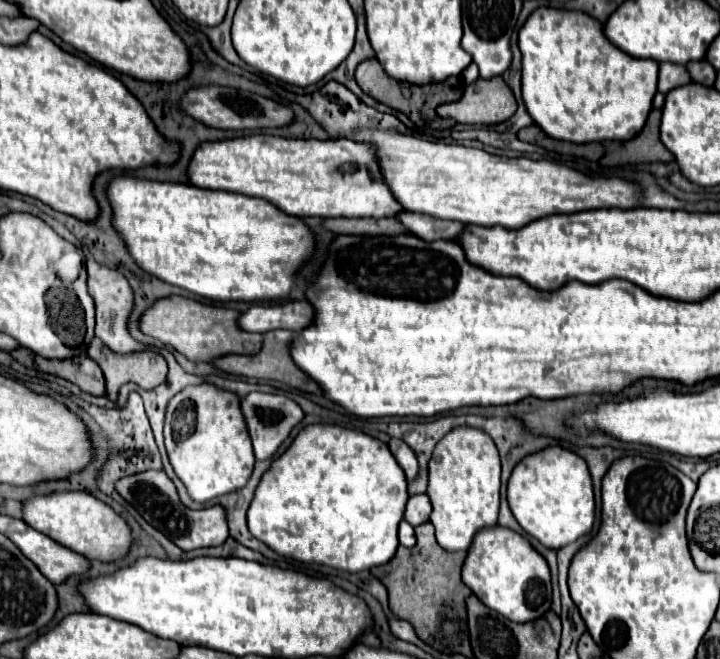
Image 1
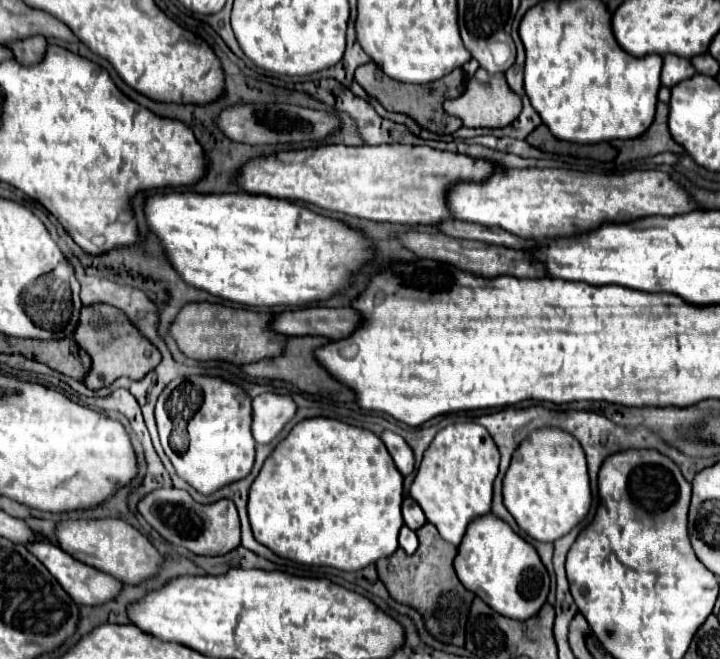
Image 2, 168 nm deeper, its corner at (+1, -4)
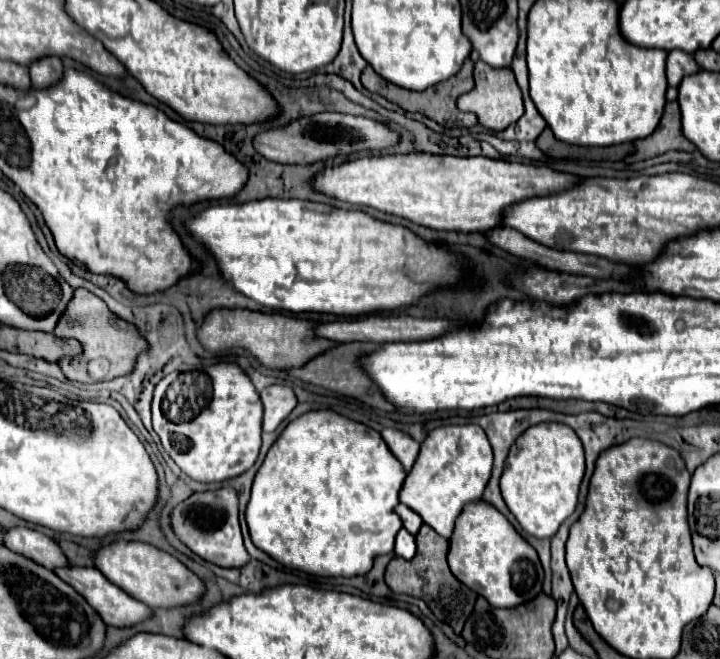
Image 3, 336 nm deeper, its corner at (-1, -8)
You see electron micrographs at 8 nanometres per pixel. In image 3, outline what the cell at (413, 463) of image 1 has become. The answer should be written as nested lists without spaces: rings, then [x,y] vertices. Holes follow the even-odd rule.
[[[383,428],[381,432],[383,440],[387,442],[389,450],[397,456],[397,460],[405,466],[405,470],[409,472],[417,454],[419,454],[419,442],[415,442],[409,434],[395,430],[395,428]]]

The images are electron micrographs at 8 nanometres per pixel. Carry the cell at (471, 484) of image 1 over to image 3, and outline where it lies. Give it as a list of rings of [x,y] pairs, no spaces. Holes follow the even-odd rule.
[[[439,426],[421,442],[417,462],[403,482],[399,500],[415,510],[439,536],[451,538],[455,518],[461,514],[463,506],[481,500],[491,476],[491,466],[493,450],[479,426]]]

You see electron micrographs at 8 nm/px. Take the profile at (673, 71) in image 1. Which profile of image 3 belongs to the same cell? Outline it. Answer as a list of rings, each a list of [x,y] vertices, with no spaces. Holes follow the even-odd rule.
[[[683,50],[669,52],[669,58],[667,58],[667,80],[669,80],[669,86],[679,86],[679,82],[685,76],[695,74],[699,70],[701,68],[697,66],[693,54],[685,54]]]

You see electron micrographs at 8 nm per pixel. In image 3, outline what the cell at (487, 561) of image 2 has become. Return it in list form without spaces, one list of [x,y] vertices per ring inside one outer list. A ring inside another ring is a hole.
[[[485,500],[465,506],[465,514],[457,518],[457,530],[453,530],[453,538],[449,538],[447,562],[453,576],[473,592],[487,598],[491,606],[513,608],[541,594],[543,568],[535,548],[523,540],[509,520],[499,510],[493,510]]]

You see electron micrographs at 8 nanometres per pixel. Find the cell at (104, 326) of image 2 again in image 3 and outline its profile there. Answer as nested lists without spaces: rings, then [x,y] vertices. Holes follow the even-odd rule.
[[[77,288],[73,292],[73,298],[69,302],[69,308],[65,308],[65,314],[61,314],[61,322],[57,322],[55,336],[59,338],[75,338],[81,342],[83,352],[79,358],[59,358],[57,366],[65,374],[67,380],[77,380],[83,384],[93,384],[101,380],[113,380],[121,374],[127,374],[135,358],[141,350],[147,350],[147,344],[143,336],[137,332],[137,328],[117,314],[113,314],[101,298],[91,294],[85,288]]]

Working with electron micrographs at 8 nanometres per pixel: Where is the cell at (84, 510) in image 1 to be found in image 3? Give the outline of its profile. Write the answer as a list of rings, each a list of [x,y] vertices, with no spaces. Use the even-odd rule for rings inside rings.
[[[115,542],[95,552],[97,568],[117,586],[121,586],[133,598],[145,602],[151,608],[179,608],[195,604],[205,594],[205,584],[175,556],[143,542]]]

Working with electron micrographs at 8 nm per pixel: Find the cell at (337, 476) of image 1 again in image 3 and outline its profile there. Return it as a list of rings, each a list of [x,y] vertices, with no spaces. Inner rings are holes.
[[[333,410],[307,412],[287,424],[255,474],[251,500],[245,510],[251,540],[285,568],[325,578],[367,574],[377,556],[393,550],[395,536],[401,530],[395,506],[399,504],[399,490],[405,476],[405,468],[373,428]]]

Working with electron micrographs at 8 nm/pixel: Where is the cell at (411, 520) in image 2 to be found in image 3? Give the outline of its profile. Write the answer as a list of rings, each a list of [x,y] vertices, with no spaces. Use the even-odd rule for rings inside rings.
[[[399,504],[397,508],[395,508],[395,512],[399,514],[399,518],[401,518],[401,522],[403,522],[403,528],[409,532],[409,534],[417,534],[419,532],[419,528],[421,528],[421,524],[423,524],[423,520],[421,520],[421,516],[419,514],[415,514],[411,508],[407,508],[405,504]]]

